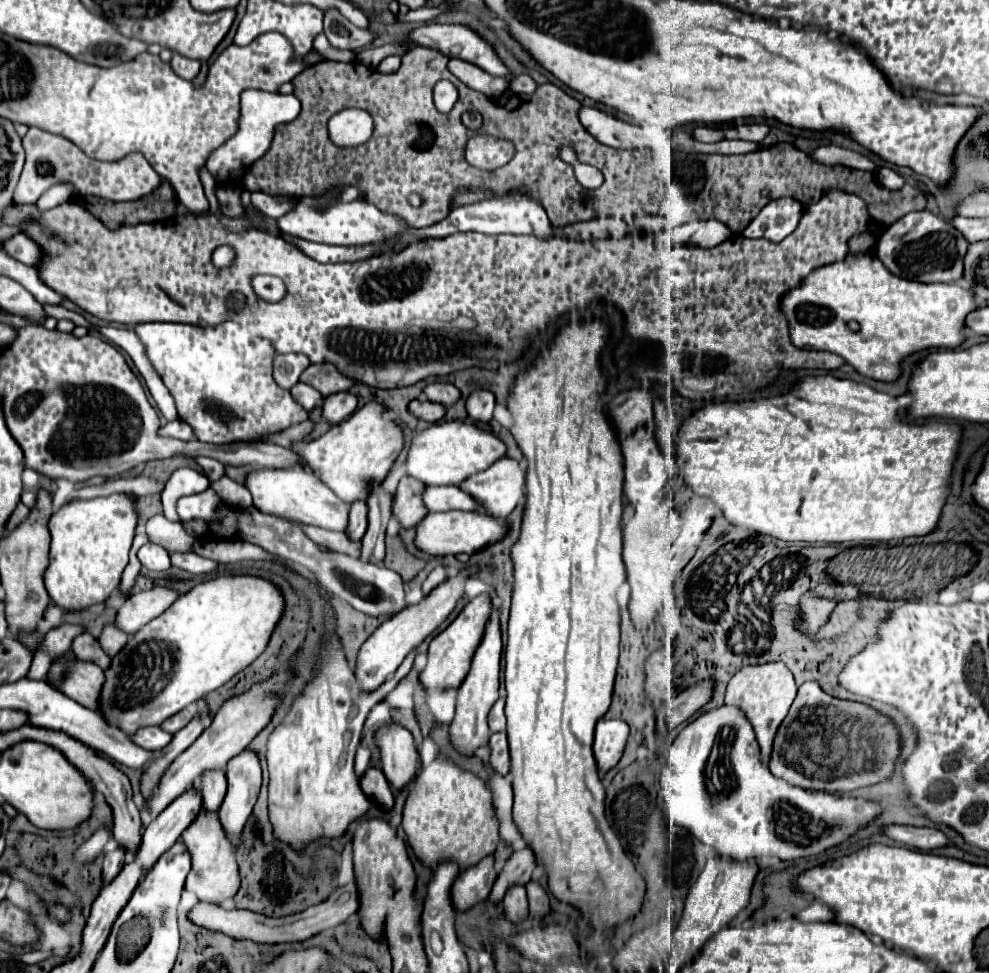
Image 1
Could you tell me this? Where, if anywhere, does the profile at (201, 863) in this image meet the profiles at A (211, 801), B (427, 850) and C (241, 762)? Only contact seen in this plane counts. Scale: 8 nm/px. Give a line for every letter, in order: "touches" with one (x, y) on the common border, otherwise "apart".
A: touches (208, 812)
B: apart
C: touches (225, 833)

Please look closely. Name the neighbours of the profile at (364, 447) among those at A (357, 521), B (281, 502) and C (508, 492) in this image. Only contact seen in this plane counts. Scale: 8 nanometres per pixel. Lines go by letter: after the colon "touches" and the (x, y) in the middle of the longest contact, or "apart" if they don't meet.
A: touches (358, 500)
B: touches (326, 486)
C: apart

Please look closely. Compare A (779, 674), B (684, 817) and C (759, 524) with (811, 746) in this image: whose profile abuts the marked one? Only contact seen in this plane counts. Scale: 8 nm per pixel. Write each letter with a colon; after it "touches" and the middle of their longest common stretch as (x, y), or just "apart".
A: touches (779, 727)
B: touches (791, 783)
C: apart

